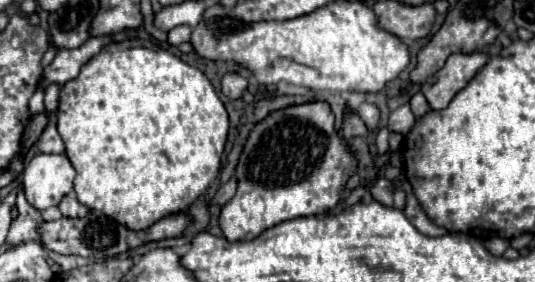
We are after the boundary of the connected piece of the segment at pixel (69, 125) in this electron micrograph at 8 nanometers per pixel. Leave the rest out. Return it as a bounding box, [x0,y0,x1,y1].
[58,42,230,230]

